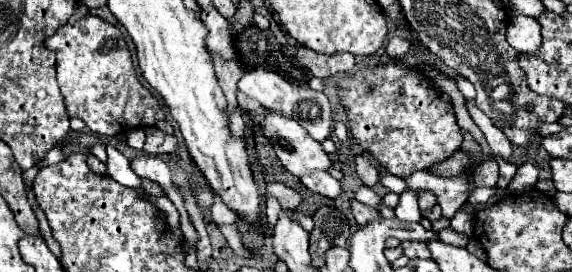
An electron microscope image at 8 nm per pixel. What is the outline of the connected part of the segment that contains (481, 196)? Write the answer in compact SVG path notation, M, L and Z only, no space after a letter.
M482 186L482 188L474 188L474 192L468 196L468 202L472 202L472 204L486 204L492 196L496 196L496 186L494 188L486 188L486 186Z

